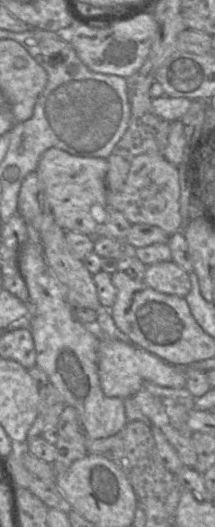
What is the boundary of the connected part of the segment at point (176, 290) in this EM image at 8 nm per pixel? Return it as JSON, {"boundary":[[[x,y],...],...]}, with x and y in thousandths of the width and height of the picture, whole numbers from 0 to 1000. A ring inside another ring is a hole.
{"boundary":[[[800,495],[684,505],[660,533],[730,554],[847,565],[888,546],[879,520]]]}

